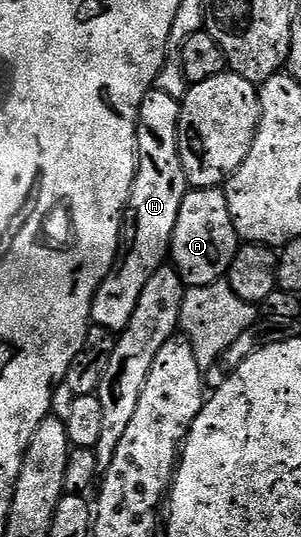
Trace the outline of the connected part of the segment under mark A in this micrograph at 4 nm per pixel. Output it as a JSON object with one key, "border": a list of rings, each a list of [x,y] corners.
{"border":[[[197,187],[195,189],[189,189],[184,195],[182,201],[182,209],[178,209],[178,221],[174,225],[174,237],[172,238],[172,246],[170,248],[170,259],[174,264],[177,271],[180,272],[180,279],[184,282],[185,288],[189,287],[205,287],[211,283],[219,283],[227,276],[228,266],[232,263],[232,258],[236,255],[236,248],[238,246],[238,236],[234,229],[234,221],[230,217],[230,205],[226,201],[223,190],[220,187]]]}

